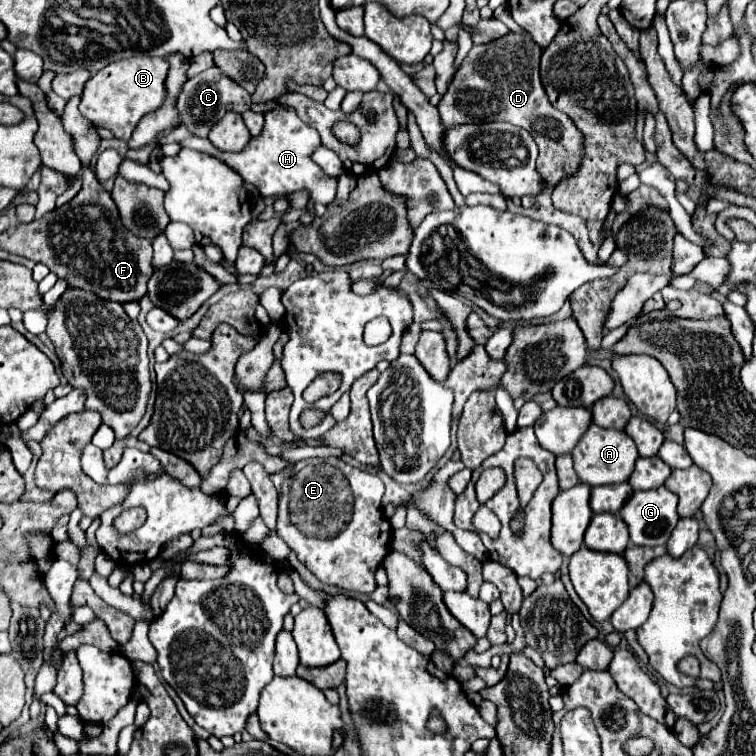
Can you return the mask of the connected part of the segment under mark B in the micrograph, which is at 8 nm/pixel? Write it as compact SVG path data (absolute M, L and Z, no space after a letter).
M127 58L115 60L109 66L101 68L83 90L81 112L93 124L99 124L113 132L115 138L127 142L141 116L157 110L165 98L165 78L169 64L163 58Z

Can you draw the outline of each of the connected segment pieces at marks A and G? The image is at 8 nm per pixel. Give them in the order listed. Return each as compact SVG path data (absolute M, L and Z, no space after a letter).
M595 424L589 426L589 430L581 436L577 446L573 448L573 460L575 460L575 472L583 484L589 486L603 486L603 484L619 484L627 482L635 460L639 458L635 442L621 430L605 430Z
M665 486L647 492L633 492L631 500L627 500L619 514L629 528L633 544L667 544L673 528L679 522L677 496Z

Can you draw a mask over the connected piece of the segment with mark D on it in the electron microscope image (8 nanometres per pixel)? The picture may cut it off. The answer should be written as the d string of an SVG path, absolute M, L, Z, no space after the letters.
M513 32L501 40L473 46L455 72L451 86L437 108L445 126L505 120L529 130L539 146L537 172L549 186L557 186L561 180L573 176L581 168L585 154L583 132L567 114L549 102L539 78L539 58L541 48L533 40L525 40Z

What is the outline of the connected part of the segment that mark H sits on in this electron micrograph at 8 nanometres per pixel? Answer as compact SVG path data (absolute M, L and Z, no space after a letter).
M281 106L263 114L265 124L259 136L251 136L249 144L241 152L221 152L209 140L189 136L179 142L181 148L191 148L197 152L207 152L217 160L223 160L229 168L239 172L239 176L253 184L261 196L285 196L289 192L307 190L309 202L313 204L331 204L335 198L337 178L331 178L323 172L319 164L311 160L311 154L321 146L321 136L315 128L307 126L291 106Z

